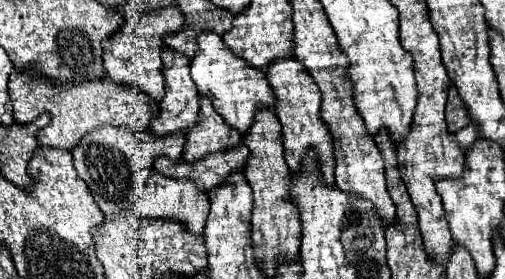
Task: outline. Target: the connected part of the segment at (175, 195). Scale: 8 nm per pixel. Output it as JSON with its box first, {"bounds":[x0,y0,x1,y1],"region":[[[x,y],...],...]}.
{"bounds":[135,170,209,234],"region":[[[157,170],[151,172],[151,178],[147,180],[147,186],[139,192],[139,198],[135,200],[135,210],[141,216],[149,216],[149,218],[173,218],[173,220],[181,220],[187,224],[191,234],[203,234],[205,228],[205,220],[209,216],[209,196],[207,194],[199,194],[199,190],[195,190],[195,182],[187,182],[187,178],[167,178],[163,174],[159,174]]]}

